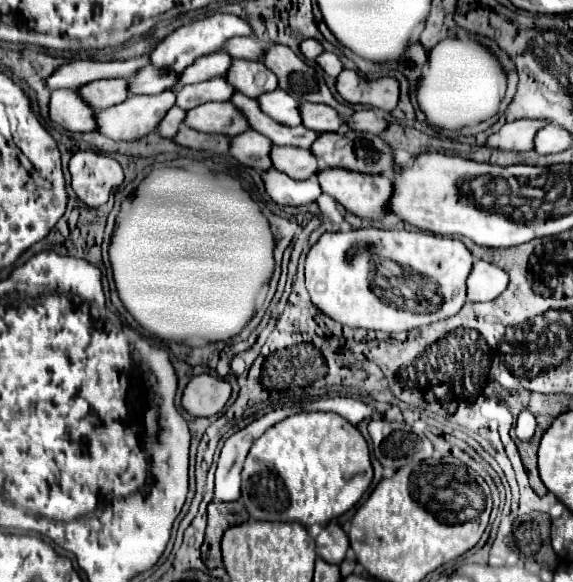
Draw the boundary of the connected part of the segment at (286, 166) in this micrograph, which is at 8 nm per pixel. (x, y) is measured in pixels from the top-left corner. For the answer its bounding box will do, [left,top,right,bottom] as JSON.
[270,145,318,179]

